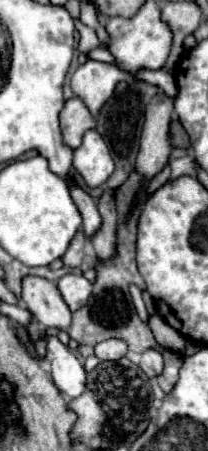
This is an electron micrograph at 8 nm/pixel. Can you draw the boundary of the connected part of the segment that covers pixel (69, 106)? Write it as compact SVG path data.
M71 98L65 102L61 112L61 134L69 148L73 150L79 148L83 134L93 126L95 126L95 120L81 98Z

